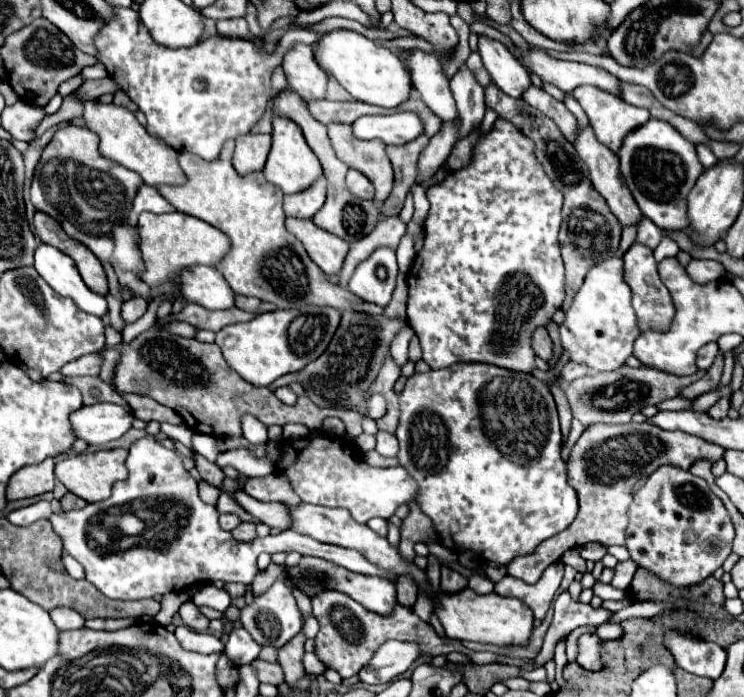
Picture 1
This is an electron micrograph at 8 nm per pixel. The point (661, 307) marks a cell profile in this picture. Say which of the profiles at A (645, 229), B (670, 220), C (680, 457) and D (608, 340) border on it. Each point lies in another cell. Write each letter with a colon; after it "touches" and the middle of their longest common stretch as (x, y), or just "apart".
A: touches (644, 244)
B: apart
C: apart
D: touches (631, 295)

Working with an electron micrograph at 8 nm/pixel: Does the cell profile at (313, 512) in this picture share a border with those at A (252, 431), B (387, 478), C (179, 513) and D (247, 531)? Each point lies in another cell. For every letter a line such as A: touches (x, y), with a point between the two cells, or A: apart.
A: apart
B: touches (336, 507)
C: touches (346, 547)
D: apart

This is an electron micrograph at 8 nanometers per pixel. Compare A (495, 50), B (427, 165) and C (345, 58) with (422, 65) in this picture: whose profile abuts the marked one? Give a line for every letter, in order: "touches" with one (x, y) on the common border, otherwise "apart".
A: apart
B: touches (449, 120)
C: touches (410, 79)

